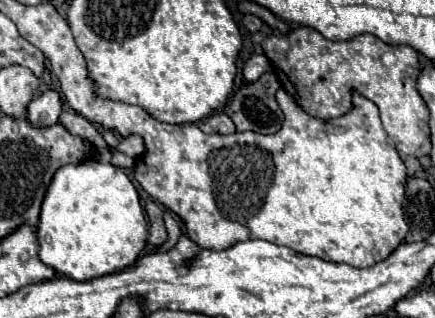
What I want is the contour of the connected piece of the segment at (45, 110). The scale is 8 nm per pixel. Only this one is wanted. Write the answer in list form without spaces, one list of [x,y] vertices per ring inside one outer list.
[[[55,89],[43,91],[27,107],[27,119],[33,125],[53,125],[61,115],[61,95]]]

